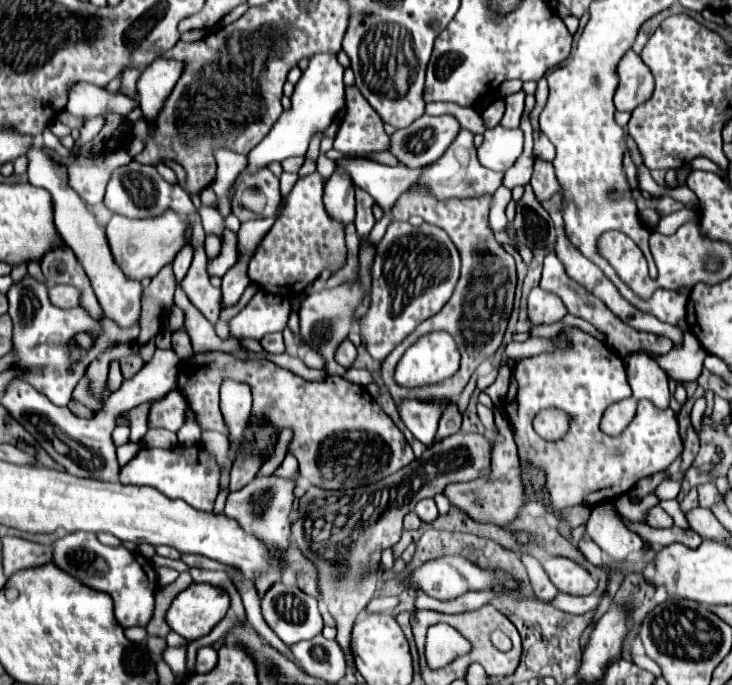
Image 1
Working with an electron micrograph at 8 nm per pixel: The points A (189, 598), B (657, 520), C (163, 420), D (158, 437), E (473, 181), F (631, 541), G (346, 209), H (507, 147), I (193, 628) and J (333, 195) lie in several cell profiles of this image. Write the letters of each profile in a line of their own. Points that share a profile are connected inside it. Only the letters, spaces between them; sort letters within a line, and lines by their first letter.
A I
B
C
D
E
F
G J
H

